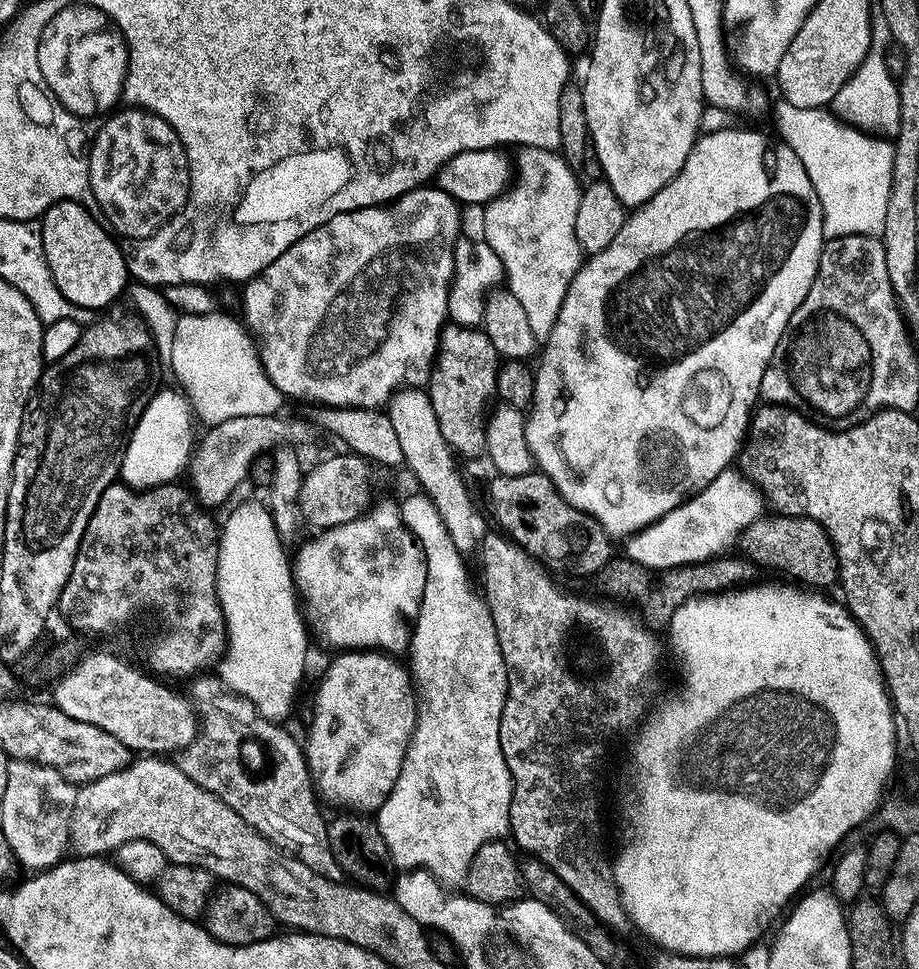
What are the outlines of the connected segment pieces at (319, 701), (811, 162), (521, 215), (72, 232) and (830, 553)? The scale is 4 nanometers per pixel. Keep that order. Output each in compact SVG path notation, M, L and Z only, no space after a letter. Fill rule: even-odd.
M348 650L337 655L331 661L328 673L319 681L316 692L316 713L312 716L312 729L308 732L308 748L306 744L306 759L308 769L312 772L312 782L316 786L317 793L325 801L337 804L340 810L351 810L356 814L376 814L381 806L388 801L390 794L396 788L398 778L404 769L404 760L408 757L408 746L412 742L412 736L416 733L416 721L418 719L418 692L414 687L414 680L409 669L399 664L399 659L385 654L380 650Z
M777 104L779 139L792 148L796 156L802 152L836 152L836 156L800 159L824 202L824 232L832 232L832 242L839 242L845 236L883 237L896 175L893 141L849 127L828 110L798 110L798 106ZM844 152L864 152L864 156L844 156ZM840 224L844 224L844 228L840 228Z
M544 146L525 147L519 153L520 160L518 156L518 179L514 187L483 209L483 239L502 258L507 287L512 287L511 295L526 310L538 338L551 336L566 294L582 267L576 237L582 184L576 181L577 173L561 153L548 150Z
M66 202L57 211L58 217L50 210L44 213L42 231L44 253L58 290L62 290L76 310L89 308L96 312L99 308L110 307L120 295L125 295L130 284L130 260L125 249L113 239L103 223L100 225L91 216L93 213L83 203Z
M808 517L762 518L754 524L750 537L756 548L756 556L762 563L776 570L788 572L810 586L830 588L839 583L840 560L828 532L818 521Z

